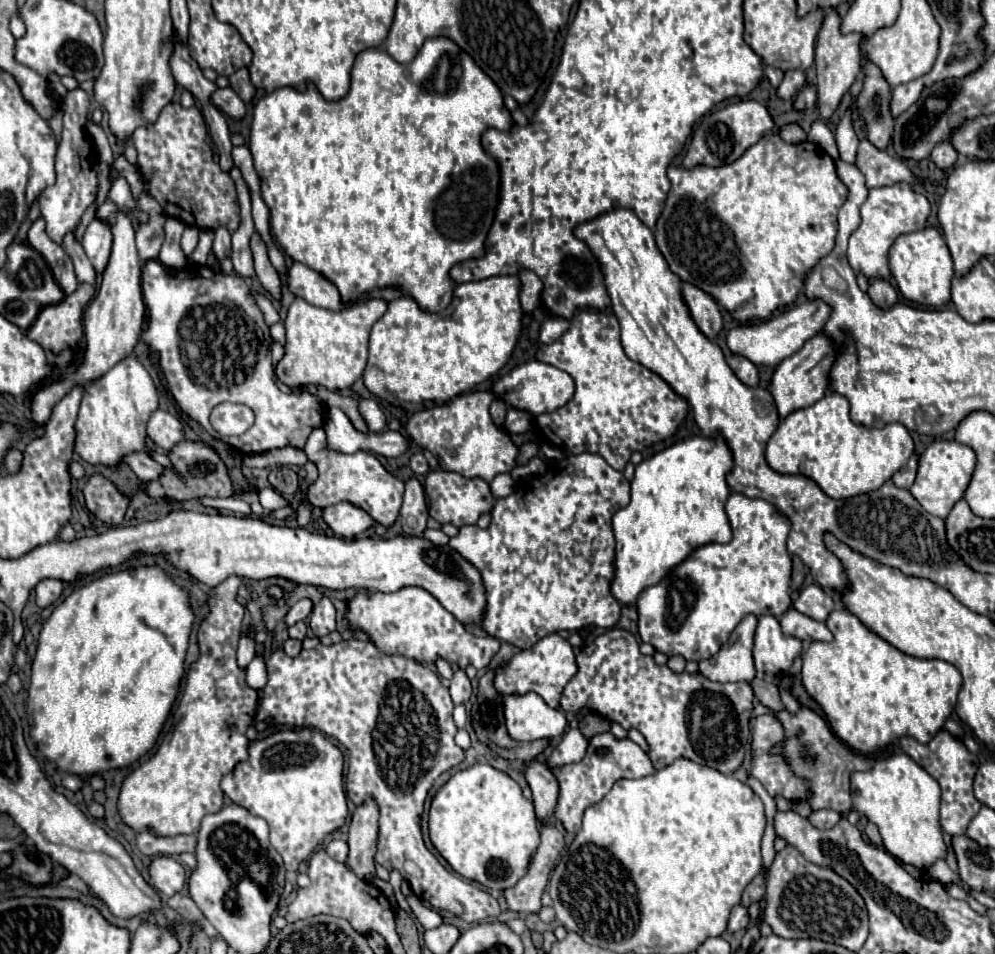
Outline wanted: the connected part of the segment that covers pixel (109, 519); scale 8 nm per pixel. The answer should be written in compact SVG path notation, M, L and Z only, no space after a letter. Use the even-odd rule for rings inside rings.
M93 473L83 487L83 495L87 509L103 523L119 525L123 521L129 507L129 497L123 495L113 481Z

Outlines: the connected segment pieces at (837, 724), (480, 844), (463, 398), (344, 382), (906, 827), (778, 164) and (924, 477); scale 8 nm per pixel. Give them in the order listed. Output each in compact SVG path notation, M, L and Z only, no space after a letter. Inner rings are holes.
M835 609L825 625L833 633L831 643L813 641L809 649L803 653L803 685L807 693L823 707L833 733L853 747L859 753L871 755L885 749L889 743L899 739L901 735L913 735L919 743L929 743L937 731L943 729L947 715L951 715L957 693L961 689L961 673L955 665L941 659L917 659L905 655L871 629L867 629L859 617L855 617L847 609Z
M477 763L471 769L451 775L449 781L433 795L429 807L429 839L453 871L465 879L503 891L505 887L513 887L513 883L525 875L529 859L533 857L533 851L539 843L539 829L533 803L523 797L521 787L507 773L487 763Z
M485 391L459 395L447 403L425 407L413 413L409 423L405 425L405 431L417 445L429 449L437 457L441 469L455 471L465 477L479 477L489 483L495 475L509 473L515 467L517 457L517 447L509 439L507 431L495 427L491 421L491 401L493 399L489 399ZM447 447L453 447L457 451L457 457L449 457Z
M297 297L287 311L287 347L285 357L277 367L277 377L287 387L323 385L331 391L351 387L363 375L363 369L367 365L367 345L371 327L383 317L385 311L385 299L369 299L345 311L329 311Z
M891 753L891 755L879 757L873 761L869 771L855 771L851 775L853 807L861 815L865 815L871 823L877 825L887 853L891 853L899 861L909 863L913 867L927 867L937 859L945 857L945 843L939 827L939 797L941 797L941 789L937 787L937 781L905 753Z
M767 135L763 139L759 139L753 147L749 147L743 157L739 157L735 163L731 165L723 165L723 167L707 167L707 165L697 165L693 169L683 169L683 167L669 167L667 177L671 181L671 189L669 189L669 197L665 203L665 209L661 211L657 225L655 225L655 241L659 251L663 253L669 269L681 279L687 281L695 287L699 287L701 291L705 291L707 295L711 295L721 307L725 307L733 319L737 321L747 321L747 319L767 319L773 315L773 311L781 309L781 307L791 307L797 299L799 293L803 289L803 281L807 277L807 273L819 263L821 257L829 255L829 251L835 245L835 235L837 235L837 211L839 207L845 203L847 199L847 187L845 183L839 179L837 171L835 171L835 161L817 145L811 141L803 141L803 143L785 143L779 135Z
M939 439L939 441L933 441L921 453L917 479L909 491L921 503L921 507L925 507L925 511L945 519L949 515L949 511L953 509L953 505L963 497L963 493L971 481L973 471L975 471L975 453L971 447L961 445L957 441Z

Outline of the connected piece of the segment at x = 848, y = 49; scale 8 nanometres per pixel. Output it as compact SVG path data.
M829 7L823 19L823 27L817 35L817 45L815 45L815 65L817 65L817 89L819 89L819 107L823 119L829 119L833 111L837 109L841 97L849 91L851 83L859 77L861 73L861 49L863 49L863 35L859 33L841 33L841 19L837 9Z

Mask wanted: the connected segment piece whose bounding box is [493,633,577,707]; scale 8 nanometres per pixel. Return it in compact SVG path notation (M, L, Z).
M551 633L541 641L537 641L531 649L515 653L509 661L497 667L493 685L499 693L505 695L509 693L525 695L525 691L537 691L545 699L545 703L549 703L549 707L559 707L561 687L565 687L565 683L573 677L573 671L577 671L577 663L575 663L571 643L565 637Z

